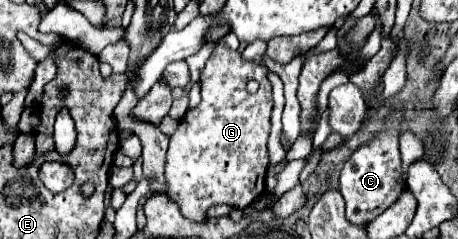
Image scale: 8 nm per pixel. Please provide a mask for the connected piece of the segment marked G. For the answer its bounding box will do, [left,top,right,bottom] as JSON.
[166,42,274,220]

